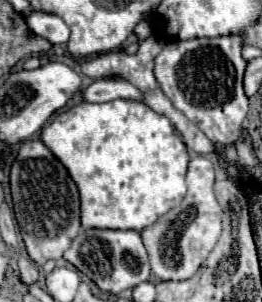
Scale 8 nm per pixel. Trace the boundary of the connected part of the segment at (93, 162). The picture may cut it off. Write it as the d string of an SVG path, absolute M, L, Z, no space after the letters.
M115 99L109 103L79 103L75 107L71 107L65 113L59 113L49 125L43 127L41 131L41 141L51 149L51 153L67 167L69 175L73 177L77 189L79 189L79 197L81 197L81 227L83 229L133 229L133 231L141 231L143 227L155 223L155 219L159 219L161 215L165 215L169 209L177 207L183 197L185 197L185 171L187 171L187 163L189 163L189 155L187 155L187 147L183 143L183 139L177 135L177 131L173 129L173 125L169 123L169 119L163 119L163 115L155 115L155 111L151 111L145 103L137 103L137 101L127 101L127 99Z

